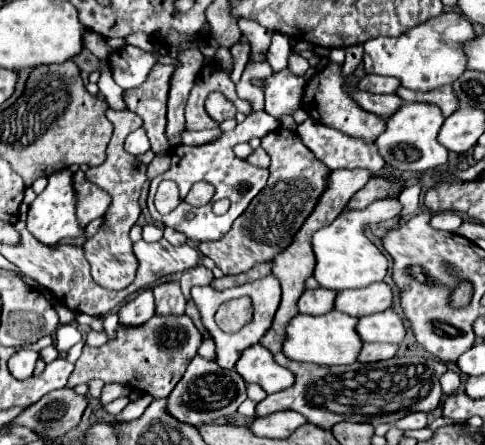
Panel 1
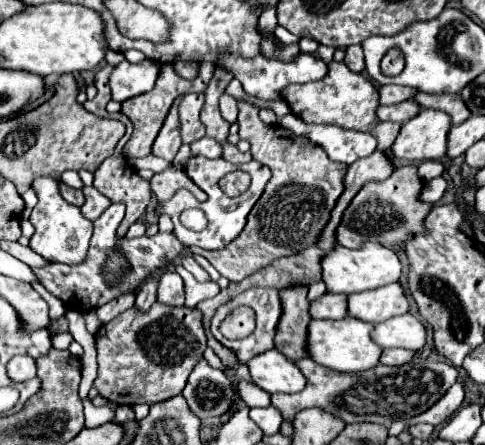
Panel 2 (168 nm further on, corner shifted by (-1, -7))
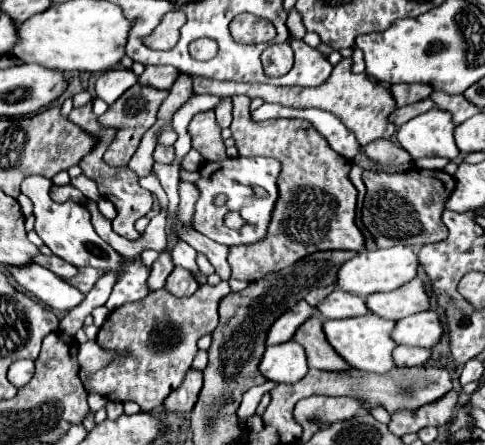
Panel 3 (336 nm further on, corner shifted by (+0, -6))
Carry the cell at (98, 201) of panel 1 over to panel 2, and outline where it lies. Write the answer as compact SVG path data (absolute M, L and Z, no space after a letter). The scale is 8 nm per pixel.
M82 187L82 193L86 197L84 205L82 205L82 213L90 219L96 221L112 203L108 197L104 197L100 191L96 191L94 187Z

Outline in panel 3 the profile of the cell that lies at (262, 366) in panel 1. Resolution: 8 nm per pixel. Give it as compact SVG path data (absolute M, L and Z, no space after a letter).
M295 340L267 346L259 370L267 380L273 382L299 382L307 374L305 348Z

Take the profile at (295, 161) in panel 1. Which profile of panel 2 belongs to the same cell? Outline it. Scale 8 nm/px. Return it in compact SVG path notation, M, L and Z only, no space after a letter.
M238 99L238 111L240 139L250 141L252 157L272 171L272 179L268 181L258 203L252 207L244 231L234 241L218 251L206 251L198 247L190 249L192 255L206 257L214 269L230 281L242 281L260 267L266 267L276 257L292 255L304 247L312 247L318 233L328 223L336 199L342 195L342 179L348 169L344 163L330 161L322 147L304 143L304 139L296 139L292 131L282 129L280 125L266 125L258 117L258 105Z

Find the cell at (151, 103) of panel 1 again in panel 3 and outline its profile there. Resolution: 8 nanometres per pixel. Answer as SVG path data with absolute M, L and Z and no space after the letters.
M135 84L127 90L127 94L119 96L103 116L97 118L97 122L105 128L115 128L115 140L113 144L109 144L107 152L105 152L105 162L109 166L127 166L131 156L135 154L143 134L155 124L155 116L157 116L157 108L159 104L163 102L163 98L167 96L167 92L161 92L161 90L155 90L155 88L149 88L149 86L141 86L141 84Z

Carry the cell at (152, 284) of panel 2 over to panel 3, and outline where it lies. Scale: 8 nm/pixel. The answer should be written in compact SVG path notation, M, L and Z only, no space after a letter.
M167 250L159 252L159 258L157 258L157 260L153 262L153 266L151 266L151 278L147 280L147 282L151 282L151 292L165 286L165 280L167 280L167 276L171 274L173 268L175 268L175 264L173 264L171 254L169 254Z

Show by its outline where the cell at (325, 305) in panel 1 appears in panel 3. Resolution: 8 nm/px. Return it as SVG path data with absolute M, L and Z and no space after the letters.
M333 290L317 308L325 320L353 318L353 316L367 314L365 300L361 296L355 296L355 294L343 292L343 290Z

